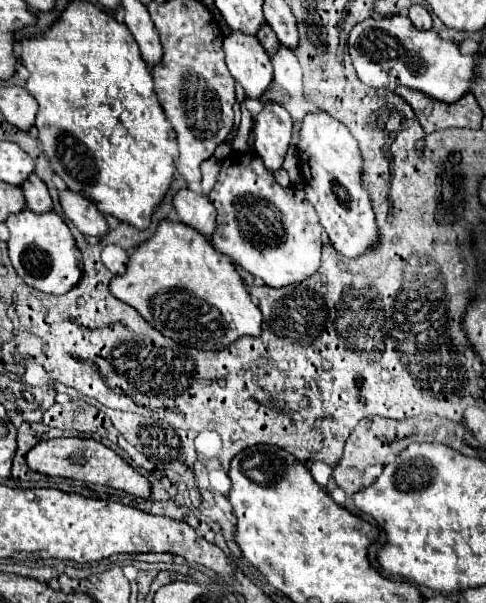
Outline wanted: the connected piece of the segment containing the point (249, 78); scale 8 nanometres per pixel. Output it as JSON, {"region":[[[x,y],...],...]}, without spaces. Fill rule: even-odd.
{"region":[[[232,31],[222,41],[224,61],[232,77],[244,87],[246,95],[258,99],[272,83],[272,65],[258,43],[256,35],[246,35],[242,31]]]}

